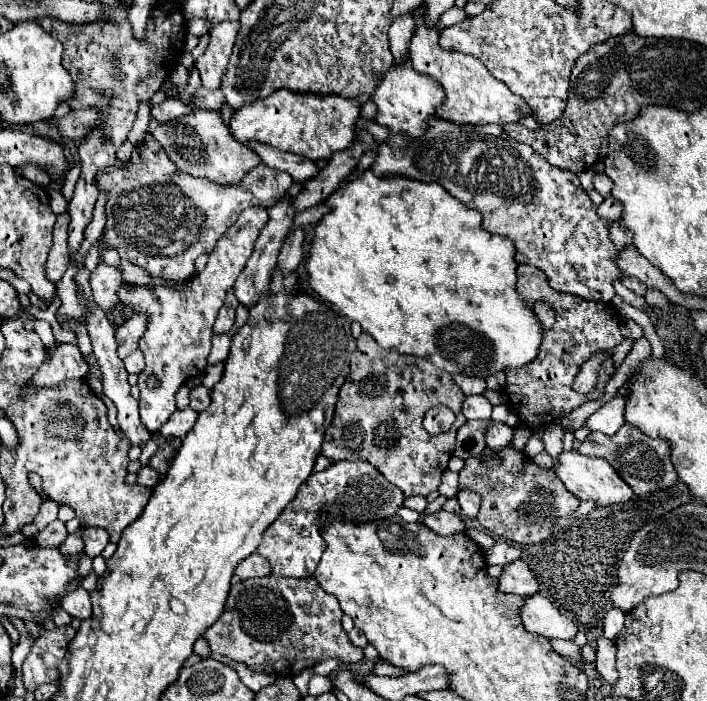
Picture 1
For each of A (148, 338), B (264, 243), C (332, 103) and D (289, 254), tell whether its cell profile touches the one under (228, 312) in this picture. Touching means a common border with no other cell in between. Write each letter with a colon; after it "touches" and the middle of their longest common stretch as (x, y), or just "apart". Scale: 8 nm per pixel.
A: touches (219, 309)
B: touches (235, 297)
C: apart
D: apart

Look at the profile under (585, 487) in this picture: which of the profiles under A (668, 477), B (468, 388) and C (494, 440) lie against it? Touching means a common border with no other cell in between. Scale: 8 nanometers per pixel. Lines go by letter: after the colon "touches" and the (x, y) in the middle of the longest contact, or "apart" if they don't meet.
A: touches (612, 469)
B: apart
C: apart

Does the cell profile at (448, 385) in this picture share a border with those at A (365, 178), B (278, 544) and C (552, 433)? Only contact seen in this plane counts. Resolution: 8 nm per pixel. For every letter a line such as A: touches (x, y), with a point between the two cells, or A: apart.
A: touches (407, 354)
B: touches (377, 470)
C: apart

